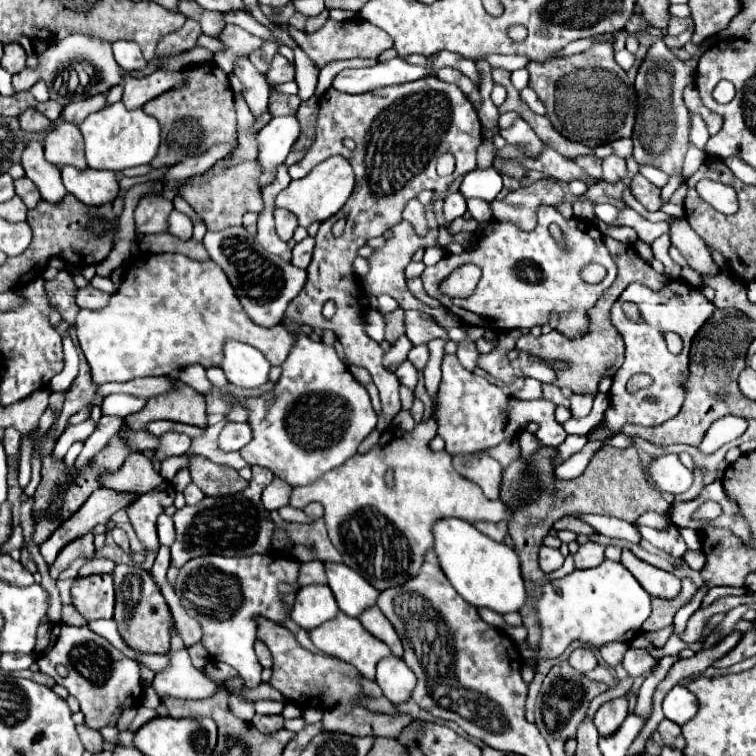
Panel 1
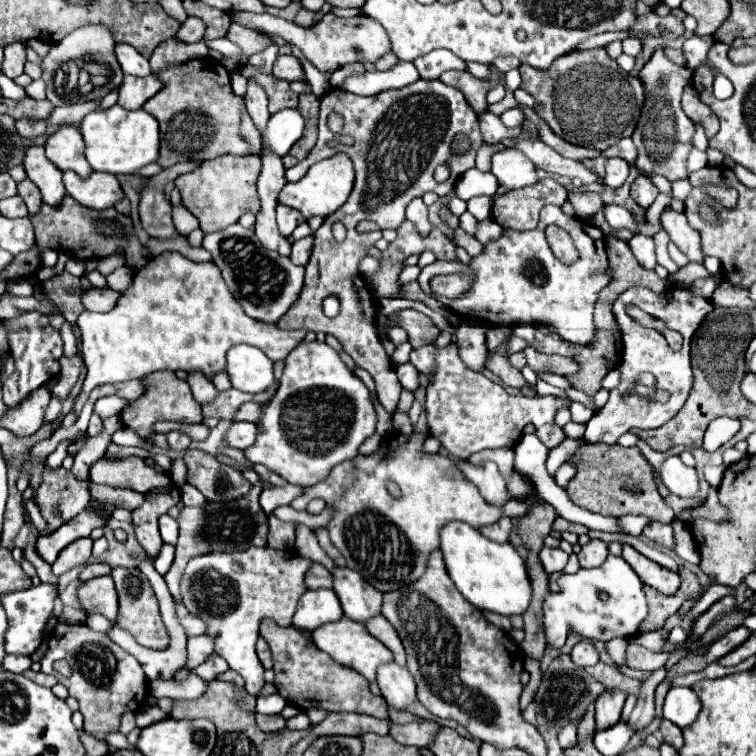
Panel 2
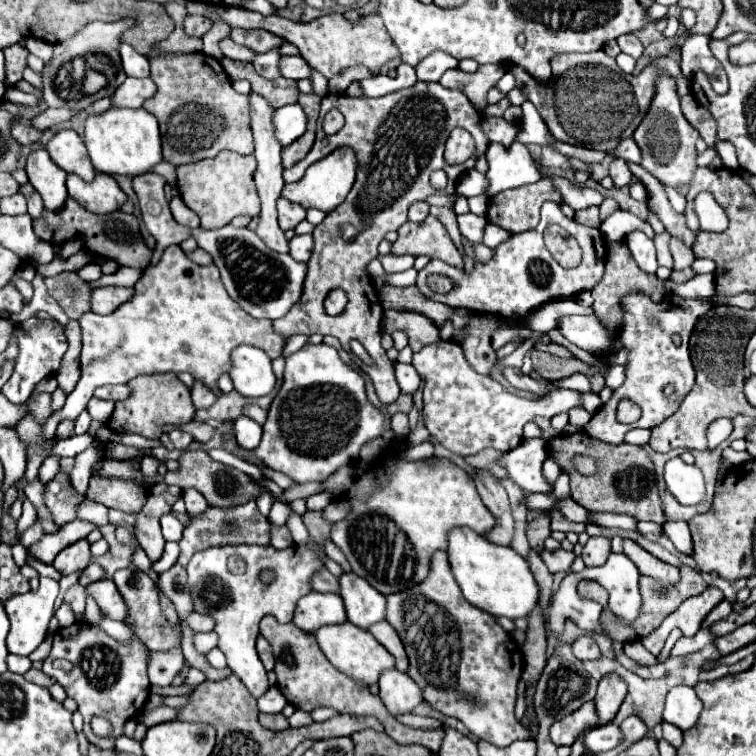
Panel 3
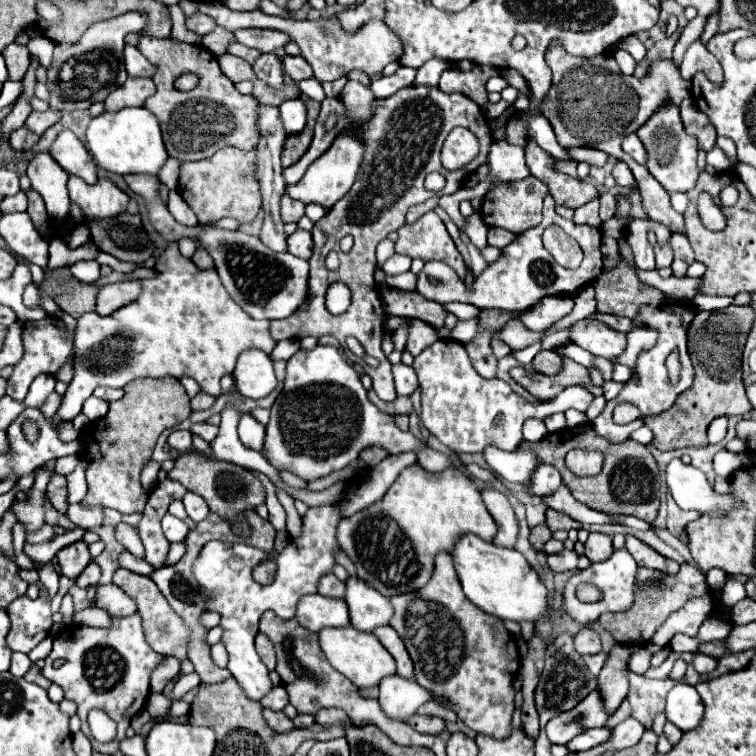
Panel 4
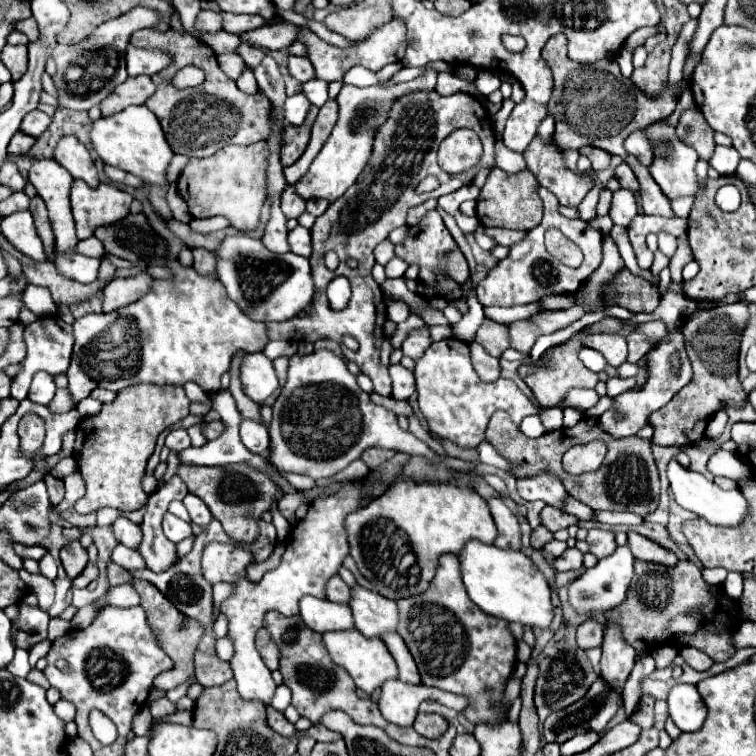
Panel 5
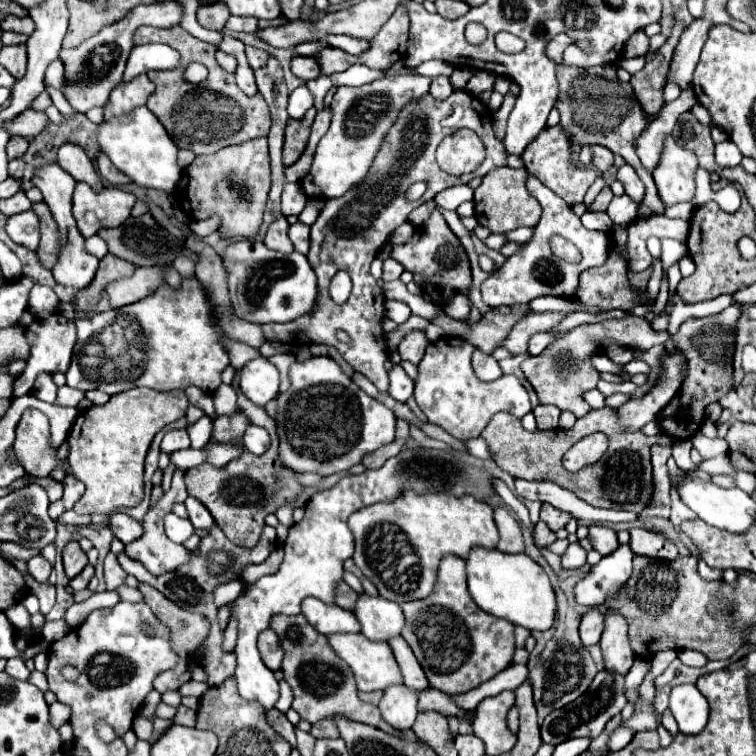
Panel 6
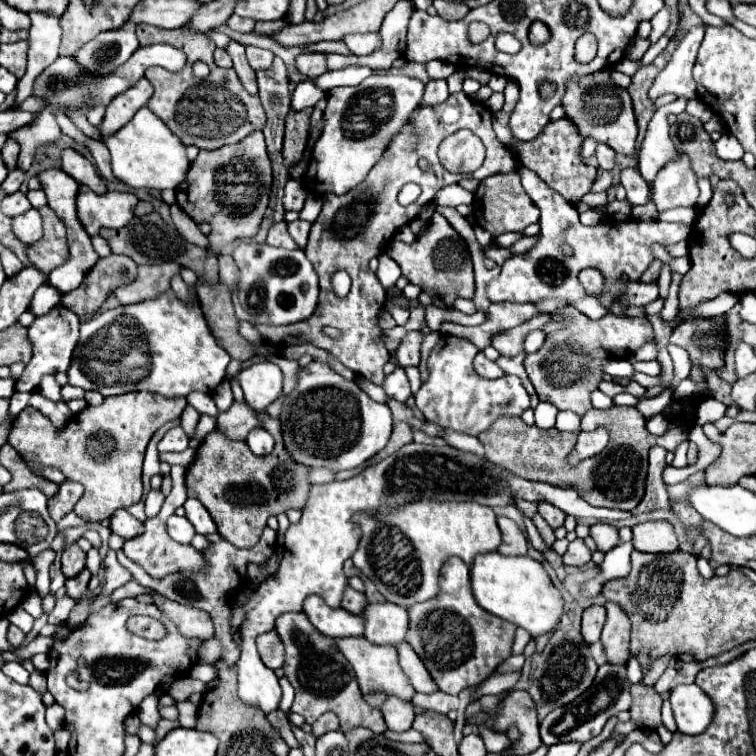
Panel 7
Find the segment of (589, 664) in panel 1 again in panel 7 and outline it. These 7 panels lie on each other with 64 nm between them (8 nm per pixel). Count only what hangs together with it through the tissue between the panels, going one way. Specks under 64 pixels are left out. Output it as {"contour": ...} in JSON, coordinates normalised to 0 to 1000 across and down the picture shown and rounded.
{"contour":[[[780,802],[770,812],[770,844],[775,852],[794,847],[796,828],[802,823],[802,807],[796,802]]]}

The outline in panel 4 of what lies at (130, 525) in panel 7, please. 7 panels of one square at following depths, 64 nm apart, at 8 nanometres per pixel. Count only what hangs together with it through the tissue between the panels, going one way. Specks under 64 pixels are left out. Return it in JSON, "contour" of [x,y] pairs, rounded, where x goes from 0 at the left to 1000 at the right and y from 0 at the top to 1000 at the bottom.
{"contour":[[[156,693],[153,696],[153,714],[180,738],[190,738],[190,722],[185,717],[185,709],[180,704],[180,698],[169,696],[169,693]]]}

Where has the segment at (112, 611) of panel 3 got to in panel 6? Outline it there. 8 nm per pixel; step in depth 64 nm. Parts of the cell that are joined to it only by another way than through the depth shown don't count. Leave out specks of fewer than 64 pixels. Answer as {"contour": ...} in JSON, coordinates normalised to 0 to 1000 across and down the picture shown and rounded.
{"contour":[[[167,772],[153,778],[159,794],[167,794],[167,796],[188,796],[188,786],[183,779],[169,778]]]}

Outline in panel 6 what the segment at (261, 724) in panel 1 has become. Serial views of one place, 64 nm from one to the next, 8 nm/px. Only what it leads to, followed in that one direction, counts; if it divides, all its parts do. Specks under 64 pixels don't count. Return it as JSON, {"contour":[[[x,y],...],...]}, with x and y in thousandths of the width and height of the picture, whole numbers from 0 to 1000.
{"contour":[[[360,937],[360,939],[352,942],[352,950],[354,950],[354,958],[357,958],[357,960],[360,960],[376,979],[381,979],[381,981],[386,984],[386,989],[389,989],[389,987],[392,987],[389,960],[381,955],[378,944],[373,944],[373,942],[368,942],[365,937]]]}

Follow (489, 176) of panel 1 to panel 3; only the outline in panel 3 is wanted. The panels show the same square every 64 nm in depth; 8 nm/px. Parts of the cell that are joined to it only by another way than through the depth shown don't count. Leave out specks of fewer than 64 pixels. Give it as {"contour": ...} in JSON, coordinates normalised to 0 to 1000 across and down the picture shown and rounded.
{"contour":[[[624,222],[624,225],[616,228],[611,241],[606,243],[603,257],[614,259],[614,262],[624,262],[624,259],[632,259],[632,257],[640,257],[643,251],[646,251],[643,230],[635,230],[630,222]]]}

